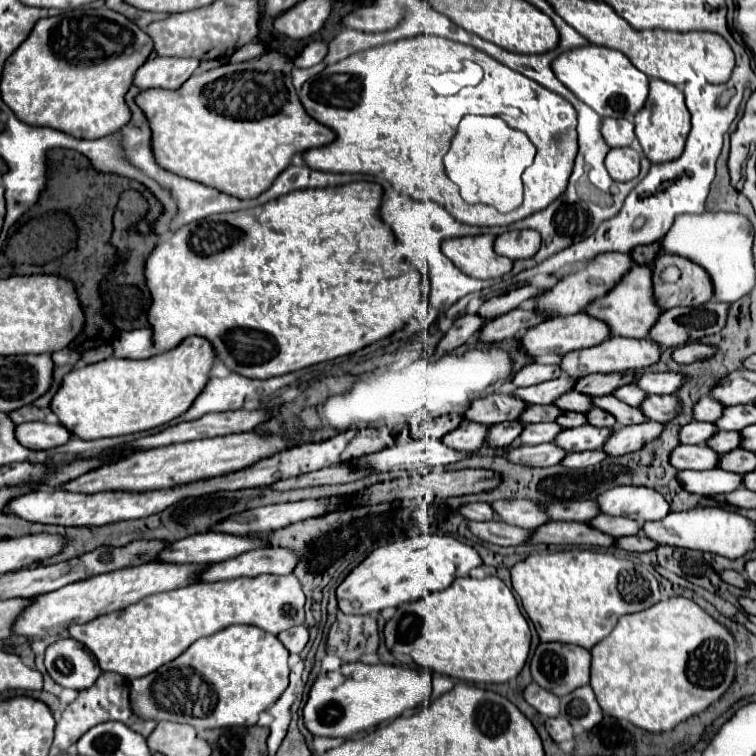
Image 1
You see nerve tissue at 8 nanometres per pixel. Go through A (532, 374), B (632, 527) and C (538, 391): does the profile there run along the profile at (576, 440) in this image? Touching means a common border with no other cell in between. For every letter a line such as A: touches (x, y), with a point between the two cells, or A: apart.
A: apart
B: apart
C: apart

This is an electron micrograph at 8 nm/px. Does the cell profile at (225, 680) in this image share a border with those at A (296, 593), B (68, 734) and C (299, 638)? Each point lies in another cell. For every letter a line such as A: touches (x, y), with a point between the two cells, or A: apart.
A: touches (204, 637)
B: touches (129, 700)
C: touches (284, 646)

